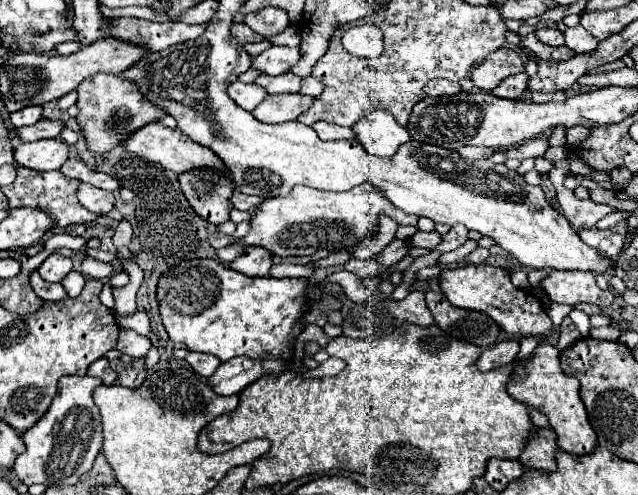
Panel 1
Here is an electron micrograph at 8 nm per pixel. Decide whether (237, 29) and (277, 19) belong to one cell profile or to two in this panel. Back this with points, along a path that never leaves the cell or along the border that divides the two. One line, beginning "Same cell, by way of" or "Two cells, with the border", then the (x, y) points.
Two cells, with the border (243, 21), (252, 30), (254, 30), (254, 32), (261, 34), (263, 36), (263, 39)

